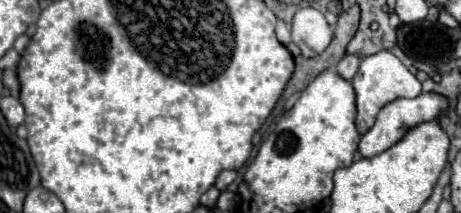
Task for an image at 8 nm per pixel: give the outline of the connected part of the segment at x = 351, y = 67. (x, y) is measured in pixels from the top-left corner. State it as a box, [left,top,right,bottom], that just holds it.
[334,55,360,81]

